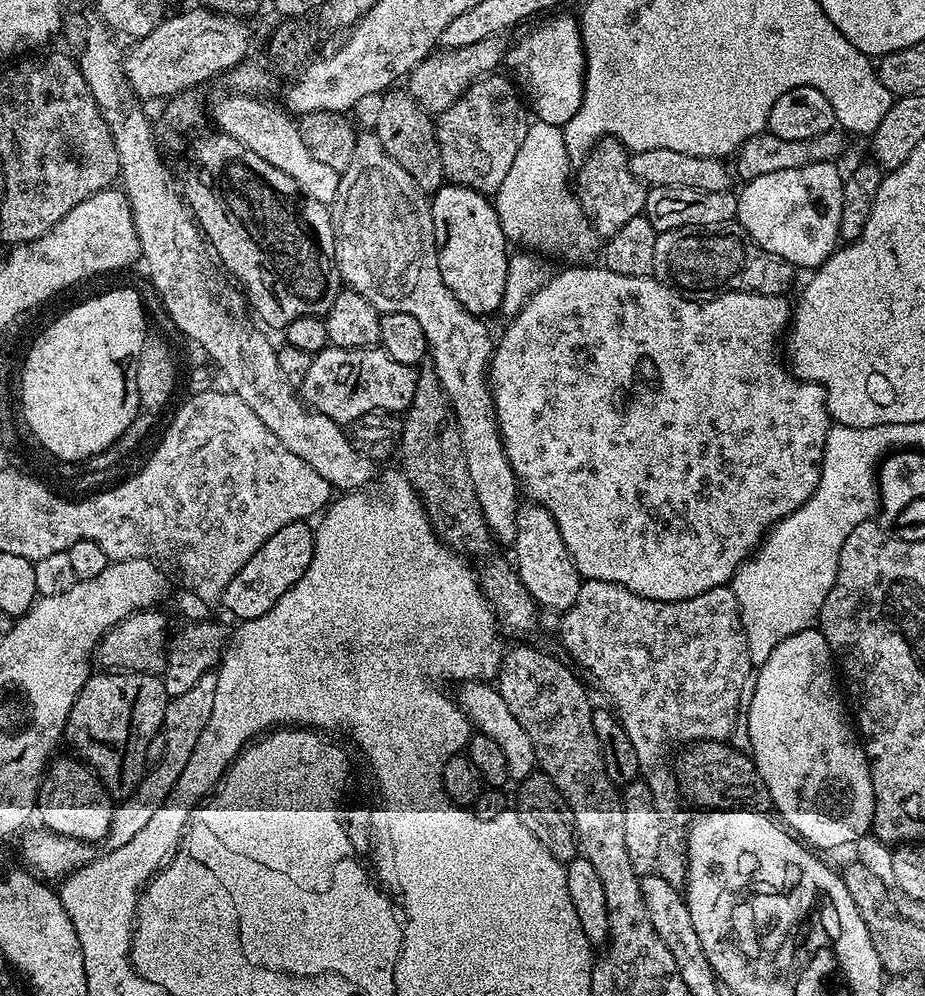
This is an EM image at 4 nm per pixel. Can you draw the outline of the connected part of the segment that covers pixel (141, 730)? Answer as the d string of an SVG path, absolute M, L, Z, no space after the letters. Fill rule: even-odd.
M100 670L89 675L76 697L74 706L64 724L63 739L73 748L71 751L83 763L95 772L113 801L119 802L129 796L144 779L148 760L148 747L152 739L161 735L164 727L164 715L170 697L164 689L164 681L159 675L151 672L130 672L127 670Z

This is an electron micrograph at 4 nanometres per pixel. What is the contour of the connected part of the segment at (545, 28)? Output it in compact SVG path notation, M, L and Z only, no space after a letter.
M573 15L556 16L538 25L529 36L522 37L517 44L513 43L509 47L506 53L507 67L516 71L515 83L526 96L528 91L531 111L539 123L563 126L570 122L570 118L574 118L574 114L578 114L584 98L586 77L584 45L580 25Z

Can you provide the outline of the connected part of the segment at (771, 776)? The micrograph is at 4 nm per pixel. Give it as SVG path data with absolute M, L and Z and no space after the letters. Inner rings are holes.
M819 627L803 628L798 634L790 634L790 638L778 642L770 658L759 665L750 688L752 701L746 704L748 733L752 743L750 755L766 782L771 803L774 808L776 804L777 810L784 815L783 823L801 841L809 845L817 844L812 845L817 849L840 848L843 844L852 846L860 837L869 835L876 801L868 753L864 751L850 720L848 725L844 717L844 704L836 689L832 664L834 668L832 647Z

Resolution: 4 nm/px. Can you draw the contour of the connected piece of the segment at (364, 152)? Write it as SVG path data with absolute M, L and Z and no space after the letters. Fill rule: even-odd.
M361 131L356 138L354 146L354 158L350 158L350 166L346 166L346 170L340 173L340 185L338 186L338 194L330 205L332 214L332 229L334 230L334 238L336 239L336 262L335 267L338 269L338 276L341 281L344 280L349 289L357 292L362 298L366 298L366 302L370 302L375 306L377 312L383 314L386 312L397 312L398 314L411 314L418 322L418 326L422 326L422 330L428 339L428 356L434 371L438 374L438 382L442 382L442 390L446 390L446 398L450 402L450 406L454 410L454 418L456 419L456 428L460 432L462 438L462 450L466 454L466 470L470 470L470 482L474 484L475 494L478 496L479 505L482 507L483 517L486 518L489 532L500 543L500 541L513 545L517 538L517 510L520 505L520 487L515 474L512 472L510 462L504 453L504 444L500 440L500 427L496 425L496 408L492 405L492 389L490 387L490 361L494 351L494 340L488 337L488 328L483 319L479 316L471 316L458 302L458 298L454 298L454 294L446 286L446 282L442 282L442 270L438 262L438 249L436 247L436 231L434 230L434 222L432 221L432 205L429 197L414 182L414 178L410 178L410 174L406 174L406 170L402 170L402 166L398 166L398 162L394 162L394 158L390 158L390 154L386 154L386 150L382 150L382 146L378 142L375 131Z

